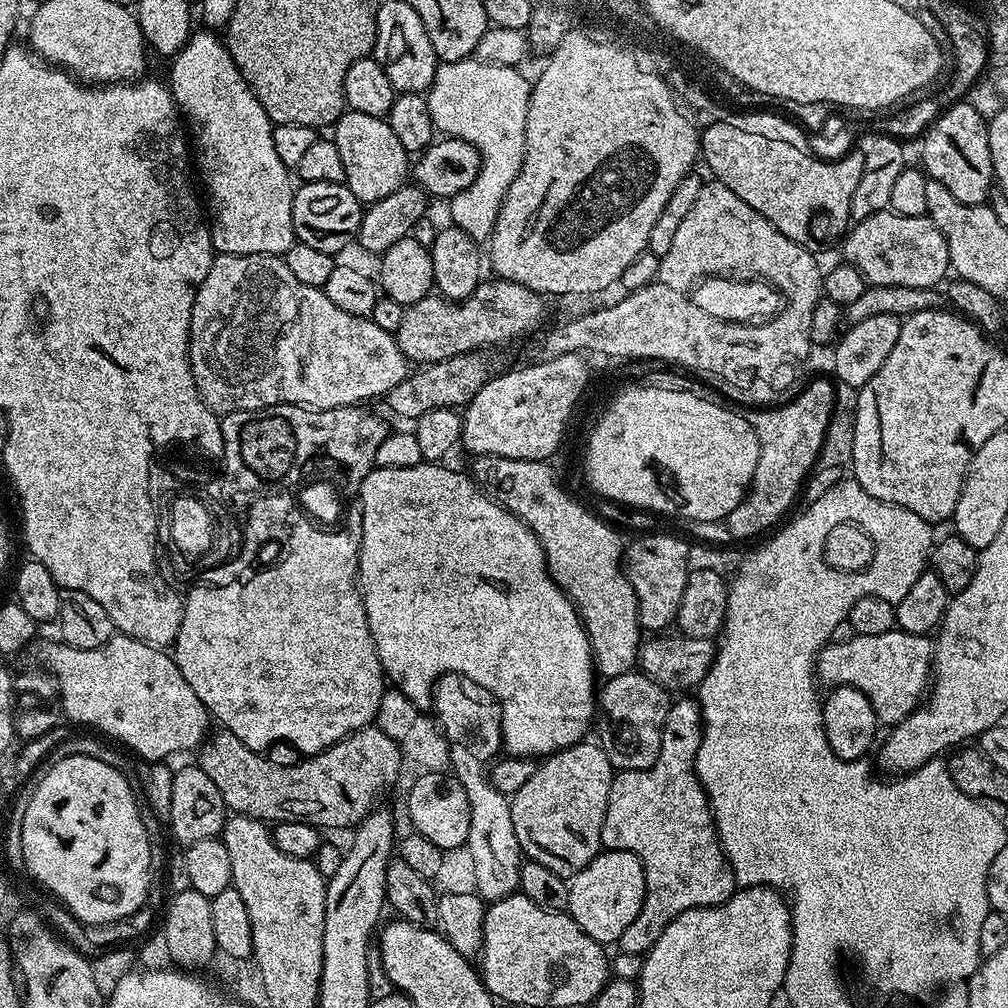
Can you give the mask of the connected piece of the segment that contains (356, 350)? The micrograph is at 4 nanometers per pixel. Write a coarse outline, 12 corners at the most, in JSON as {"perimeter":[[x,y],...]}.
{"perimeter":[[220,254],[188,361],[211,412],[346,408],[393,333],[278,256]]}

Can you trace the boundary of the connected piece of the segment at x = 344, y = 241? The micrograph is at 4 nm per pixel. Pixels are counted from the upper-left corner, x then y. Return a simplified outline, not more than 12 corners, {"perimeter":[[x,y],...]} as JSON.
{"perimeter":[[345,183],[292,193],[296,239],[340,254],[359,237],[365,205]]}

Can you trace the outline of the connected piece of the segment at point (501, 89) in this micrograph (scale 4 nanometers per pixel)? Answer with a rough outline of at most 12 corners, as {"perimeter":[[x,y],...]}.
{"perimeter":[[441,63],[437,133],[480,151],[451,223],[491,237],[524,161],[532,84],[519,67]]}

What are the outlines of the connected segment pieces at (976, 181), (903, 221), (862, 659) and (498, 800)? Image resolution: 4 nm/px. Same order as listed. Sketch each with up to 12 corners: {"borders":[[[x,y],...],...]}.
{"borders":[[[946,108],[923,133],[931,179],[958,201],[994,192],[988,120]],[[927,214],[855,221],[843,259],[869,285],[935,289],[950,272]],[[893,630],[820,649],[821,685],[857,688],[885,726],[921,707],[927,635]],[[469,791],[475,891],[485,901],[520,886],[522,853],[509,797]]]}

